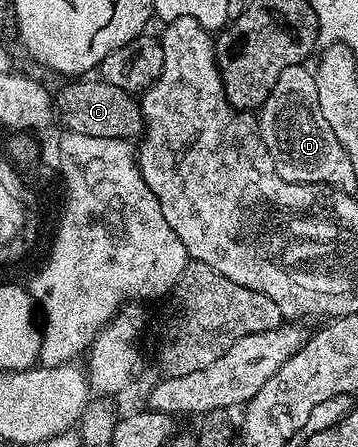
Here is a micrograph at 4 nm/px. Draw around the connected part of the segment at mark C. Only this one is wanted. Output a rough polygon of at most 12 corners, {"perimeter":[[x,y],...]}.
{"perimeter":[[79,77],[54,96],[57,119],[85,137],[135,141],[132,92]]}

